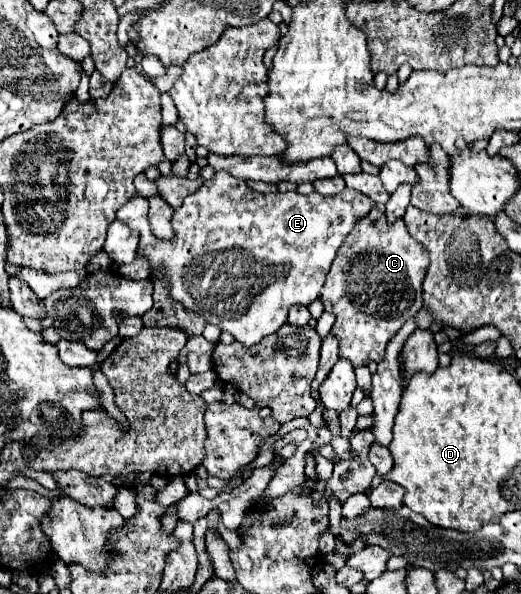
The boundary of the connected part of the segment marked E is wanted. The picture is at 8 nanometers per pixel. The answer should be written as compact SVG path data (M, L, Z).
M216 172L212 180L206 180L200 190L190 194L182 208L174 212L172 228L176 236L170 242L158 240L150 232L140 196L132 198L132 206L122 206L116 216L120 222L140 232L138 256L148 258L150 278L156 276L156 270L162 264L162 280L170 282L170 296L174 300L180 300L188 310L204 316L208 324L230 332L240 344L254 346L264 336L280 330L280 326L286 324L290 306L310 304L320 298L320 288L332 266L336 250L356 220L368 214L372 208L374 202L368 196L348 188L336 196L322 196L318 192L308 196L300 196L298 192L258 194L252 192L244 180L238 180L228 172Z

